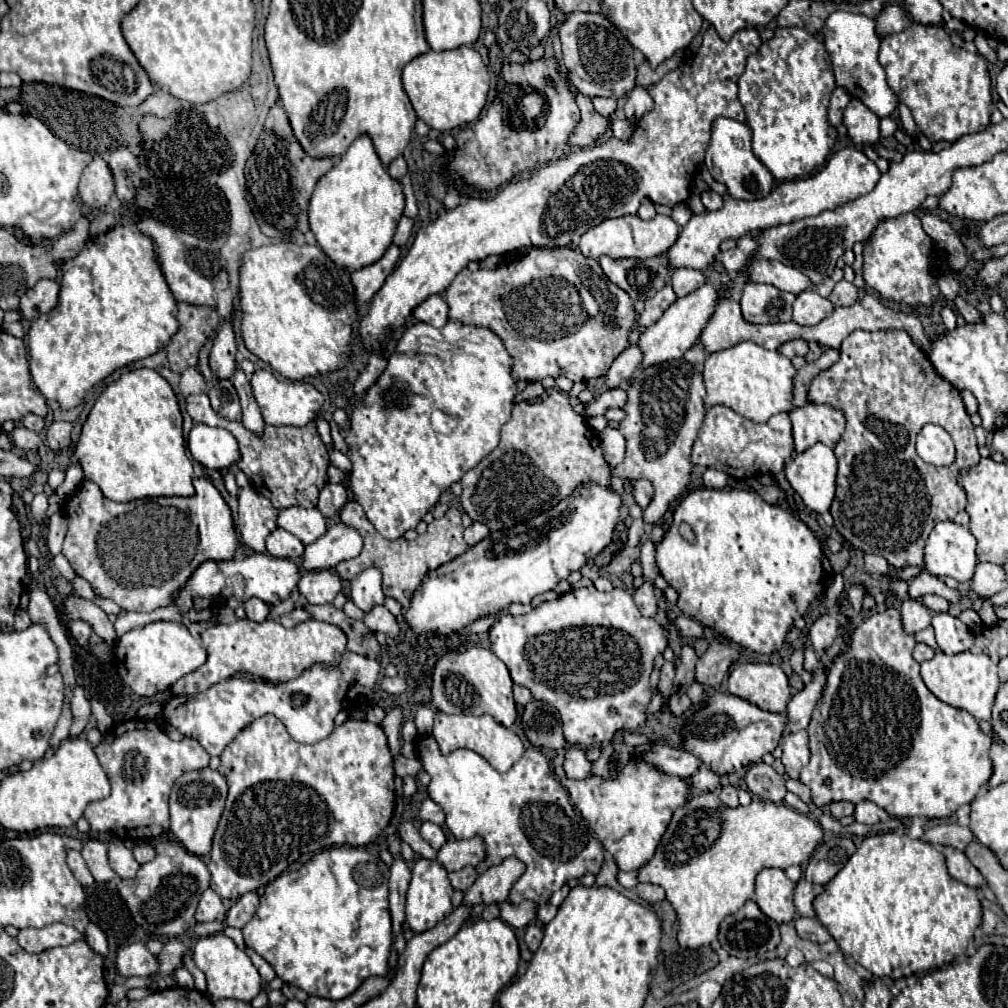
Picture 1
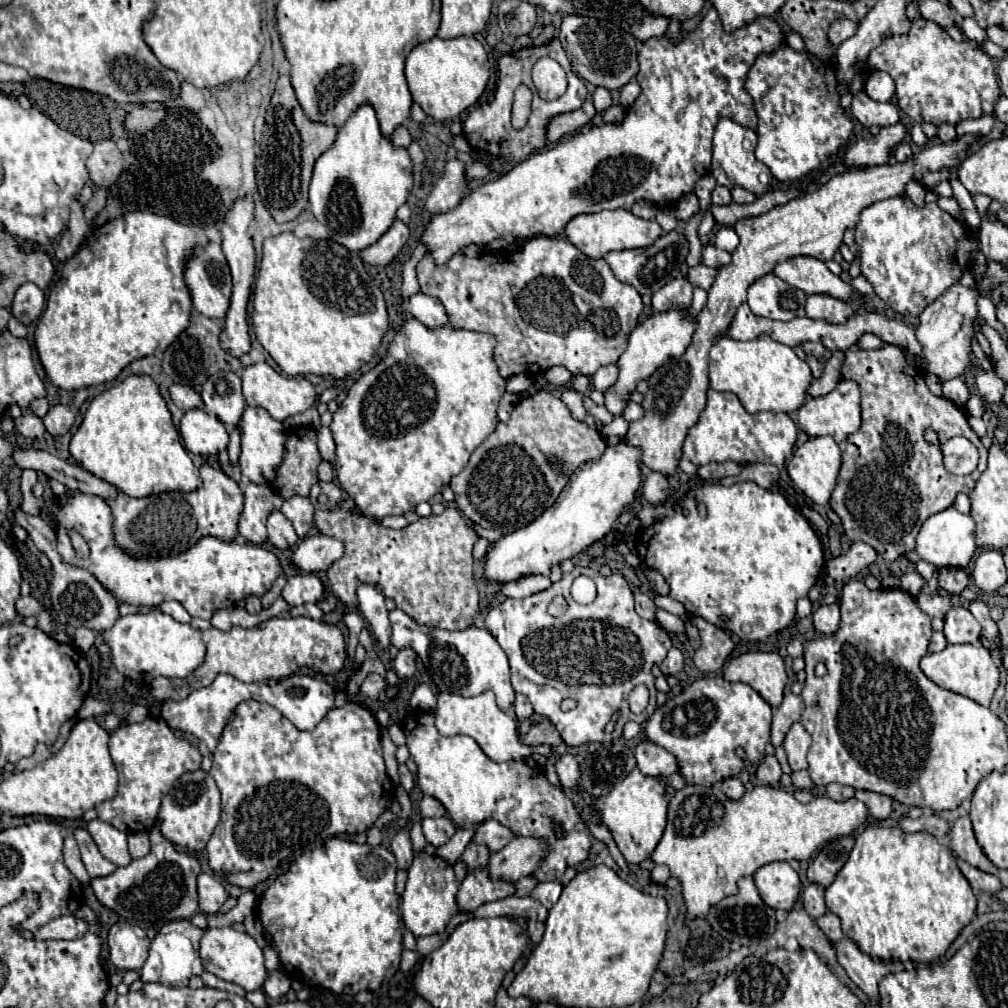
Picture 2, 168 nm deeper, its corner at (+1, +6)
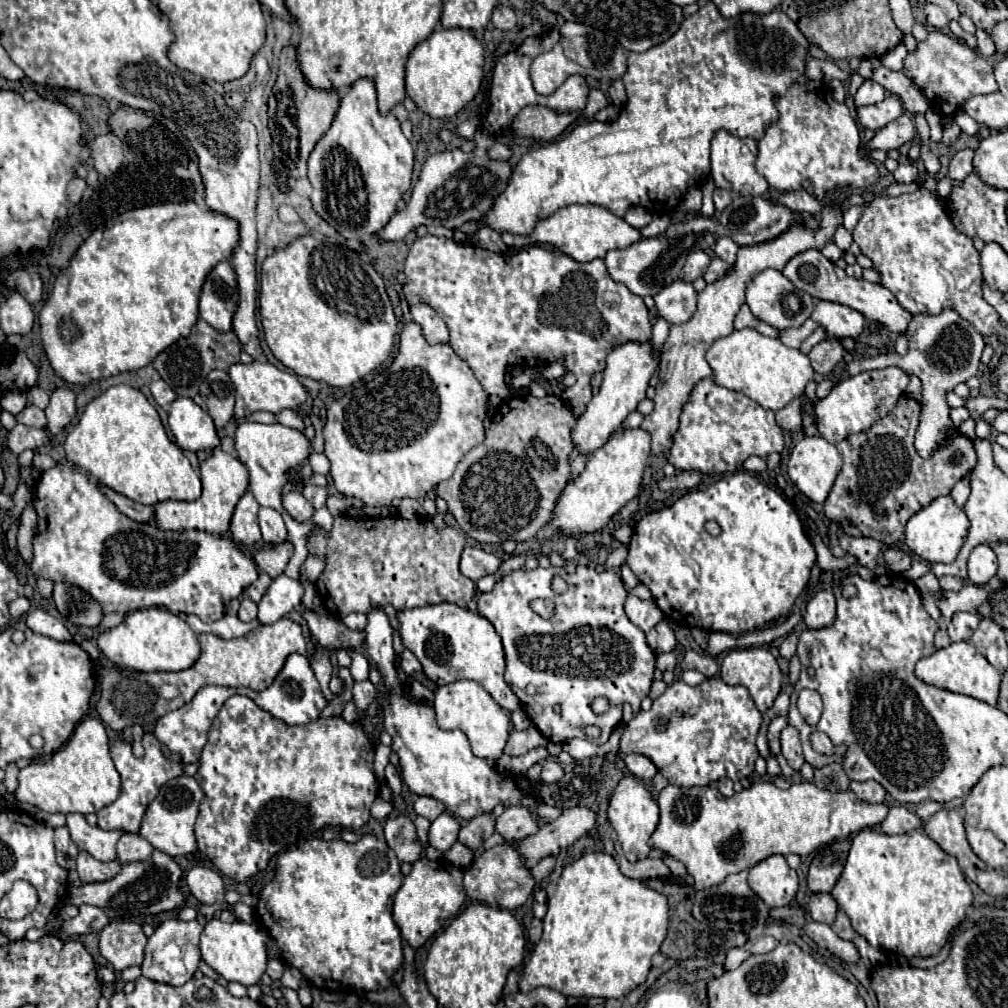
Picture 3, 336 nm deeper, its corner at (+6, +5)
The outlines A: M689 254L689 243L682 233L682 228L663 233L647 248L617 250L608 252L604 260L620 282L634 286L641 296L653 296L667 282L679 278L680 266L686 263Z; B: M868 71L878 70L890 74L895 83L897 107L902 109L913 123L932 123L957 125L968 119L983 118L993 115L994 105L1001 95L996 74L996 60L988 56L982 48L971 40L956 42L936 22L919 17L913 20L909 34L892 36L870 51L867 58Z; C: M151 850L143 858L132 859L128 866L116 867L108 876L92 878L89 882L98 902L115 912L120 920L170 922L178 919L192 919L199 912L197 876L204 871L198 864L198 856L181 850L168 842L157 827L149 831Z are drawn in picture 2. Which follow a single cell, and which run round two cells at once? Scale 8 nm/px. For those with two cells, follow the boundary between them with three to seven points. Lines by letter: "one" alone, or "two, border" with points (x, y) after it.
A: one
B: one
C: one

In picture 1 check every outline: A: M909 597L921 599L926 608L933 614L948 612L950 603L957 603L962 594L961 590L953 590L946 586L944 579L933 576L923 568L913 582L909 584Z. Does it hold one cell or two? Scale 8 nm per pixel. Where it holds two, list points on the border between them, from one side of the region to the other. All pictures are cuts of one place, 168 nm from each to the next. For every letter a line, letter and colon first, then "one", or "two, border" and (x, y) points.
A: two, border (921, 599), (927, 593), (933, 593), (940, 595), (950, 602)

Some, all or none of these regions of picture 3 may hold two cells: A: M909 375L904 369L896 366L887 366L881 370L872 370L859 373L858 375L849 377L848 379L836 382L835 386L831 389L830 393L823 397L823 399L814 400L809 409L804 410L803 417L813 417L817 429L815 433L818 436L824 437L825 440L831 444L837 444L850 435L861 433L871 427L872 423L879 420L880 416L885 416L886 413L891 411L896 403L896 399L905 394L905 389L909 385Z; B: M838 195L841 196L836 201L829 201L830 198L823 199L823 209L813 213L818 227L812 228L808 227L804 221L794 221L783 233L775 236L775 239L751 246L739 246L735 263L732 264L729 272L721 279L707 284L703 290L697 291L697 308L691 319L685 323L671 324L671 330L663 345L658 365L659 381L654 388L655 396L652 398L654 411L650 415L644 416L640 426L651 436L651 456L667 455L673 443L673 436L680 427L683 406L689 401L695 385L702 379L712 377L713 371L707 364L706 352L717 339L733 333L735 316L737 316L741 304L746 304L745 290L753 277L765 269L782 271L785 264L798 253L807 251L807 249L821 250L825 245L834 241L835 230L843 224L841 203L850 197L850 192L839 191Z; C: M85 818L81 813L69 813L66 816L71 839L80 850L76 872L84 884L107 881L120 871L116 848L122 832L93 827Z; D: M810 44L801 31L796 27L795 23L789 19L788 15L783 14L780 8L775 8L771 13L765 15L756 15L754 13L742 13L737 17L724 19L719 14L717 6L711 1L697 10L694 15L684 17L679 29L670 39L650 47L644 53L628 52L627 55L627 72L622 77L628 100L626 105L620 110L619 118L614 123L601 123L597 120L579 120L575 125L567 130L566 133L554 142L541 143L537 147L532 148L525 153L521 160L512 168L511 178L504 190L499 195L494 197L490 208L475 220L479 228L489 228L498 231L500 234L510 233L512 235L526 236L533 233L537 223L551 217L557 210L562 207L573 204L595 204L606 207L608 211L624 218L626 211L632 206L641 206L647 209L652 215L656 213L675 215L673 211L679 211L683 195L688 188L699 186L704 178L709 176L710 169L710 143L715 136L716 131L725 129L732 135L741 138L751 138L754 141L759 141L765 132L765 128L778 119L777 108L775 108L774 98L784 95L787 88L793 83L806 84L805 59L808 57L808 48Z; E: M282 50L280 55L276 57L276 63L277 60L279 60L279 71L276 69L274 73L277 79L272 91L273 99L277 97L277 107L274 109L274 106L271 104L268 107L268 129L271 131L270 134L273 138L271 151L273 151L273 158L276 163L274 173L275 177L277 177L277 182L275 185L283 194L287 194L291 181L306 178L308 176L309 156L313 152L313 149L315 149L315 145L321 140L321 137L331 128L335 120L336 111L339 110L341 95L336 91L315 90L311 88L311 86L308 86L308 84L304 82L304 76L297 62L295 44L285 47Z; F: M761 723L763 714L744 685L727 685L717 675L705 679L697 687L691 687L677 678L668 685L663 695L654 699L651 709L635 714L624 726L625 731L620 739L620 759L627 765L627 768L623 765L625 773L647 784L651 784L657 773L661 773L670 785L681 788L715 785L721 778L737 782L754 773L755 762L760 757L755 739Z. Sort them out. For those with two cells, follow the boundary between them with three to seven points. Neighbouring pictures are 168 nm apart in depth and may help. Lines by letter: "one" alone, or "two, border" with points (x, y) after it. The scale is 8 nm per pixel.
A: one
B: one
C: two, border (80, 850), (86, 850), (97, 859), (105, 862), (117, 861)
D: one
E: one
F: two, border (621, 755), (629, 752), (644, 754), (656, 766), (658, 772)

